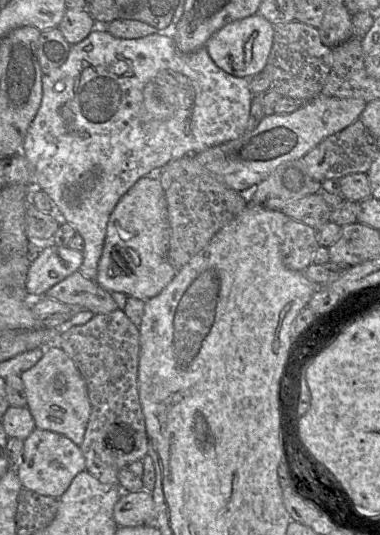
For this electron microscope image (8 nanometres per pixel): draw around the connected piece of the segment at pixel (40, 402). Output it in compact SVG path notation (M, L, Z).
M50 346L44 349L42 358L20 377L36 428L62 434L80 447L91 414L91 404L86 381L74 361L62 348Z

